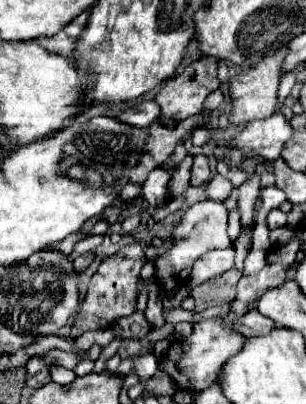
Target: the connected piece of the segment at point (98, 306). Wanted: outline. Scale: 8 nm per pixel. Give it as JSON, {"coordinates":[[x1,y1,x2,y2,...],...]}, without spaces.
{"coordinates":[[136,241,132,245,122,247,118,253,106,257,100,263,98,271,90,279,88,291,80,303,80,311,72,319,72,331,70,331,72,339,80,337,84,331,108,329,114,323,114,319,126,317,126,315,136,311,136,283,140,277,140,269,146,261,146,257,144,257,146,247,148,247,146,243]]}

